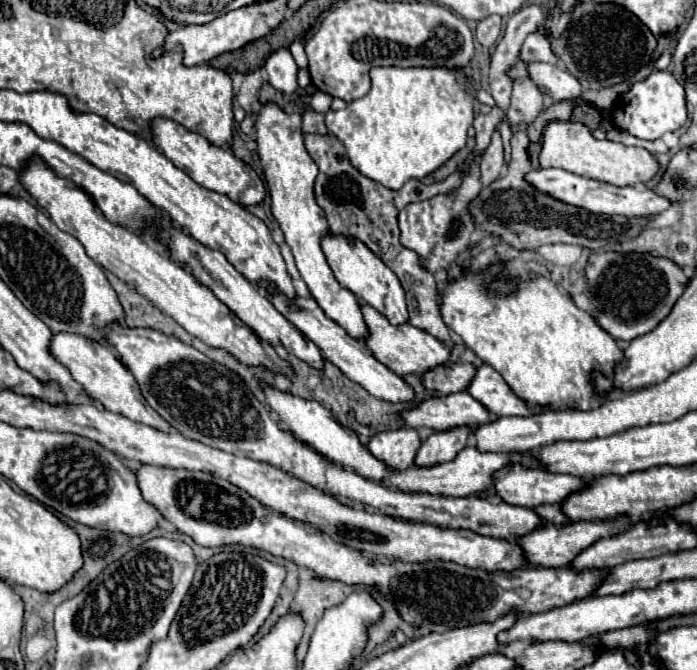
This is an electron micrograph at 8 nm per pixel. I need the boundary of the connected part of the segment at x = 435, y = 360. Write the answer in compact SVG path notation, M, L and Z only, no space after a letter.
M364 304L364 320L366 320L368 330L370 330L370 336L368 336L368 340L364 340L364 344L372 350L372 354L384 366L388 366L398 376L406 376L406 374L422 376L424 372L428 372L428 370L444 364L450 358L450 350L440 340L436 340L434 336L430 336L428 332L420 332L420 328L412 328L410 324L392 326L384 316L380 316L368 304Z

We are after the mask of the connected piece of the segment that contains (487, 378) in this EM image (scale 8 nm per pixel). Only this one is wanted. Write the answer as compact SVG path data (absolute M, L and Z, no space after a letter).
M480 364L468 392L496 416L532 416L544 412L542 406L528 406L520 400L506 380L488 364Z

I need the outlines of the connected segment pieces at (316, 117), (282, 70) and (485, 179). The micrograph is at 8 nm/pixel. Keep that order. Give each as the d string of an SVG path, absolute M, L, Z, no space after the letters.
M312 110L304 112L304 122L302 122L302 130L304 132L328 132L326 130L326 124L324 124L324 116L322 114L316 114Z
M282 48L280 52L274 52L266 60L264 68L268 72L268 82L276 90L284 94L294 94L298 90L298 66L286 48Z
M492 134L492 142L486 148L482 162L480 162L480 182L484 186L492 184L500 174L504 172L504 150L502 150L502 140L500 134Z

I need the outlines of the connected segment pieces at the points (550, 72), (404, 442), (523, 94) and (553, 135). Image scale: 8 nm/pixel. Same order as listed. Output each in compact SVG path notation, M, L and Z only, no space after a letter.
M532 64L532 80L540 84L540 90L554 100L578 100L584 92L578 78L566 72L560 66L550 64Z
M400 428L396 432L386 430L376 434L368 442L368 452L396 472L402 472L412 466L418 448L420 436L416 434L414 428Z
M516 80L512 86L512 102L506 114L510 128L530 126L544 112L544 94L532 80Z
M550 122L546 126L542 134L540 166L562 168L566 172L608 182L614 186L634 186L634 184L650 182L660 170L660 162L646 148L632 148L618 142L596 140L584 124L574 124L574 122Z

